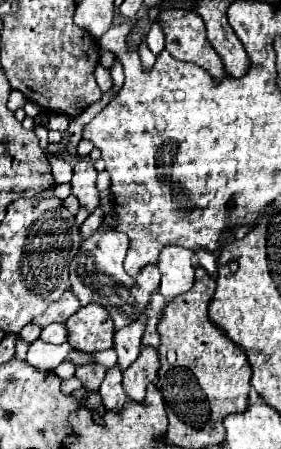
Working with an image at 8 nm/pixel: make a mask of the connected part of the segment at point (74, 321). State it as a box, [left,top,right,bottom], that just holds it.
[67,303,113,351]

